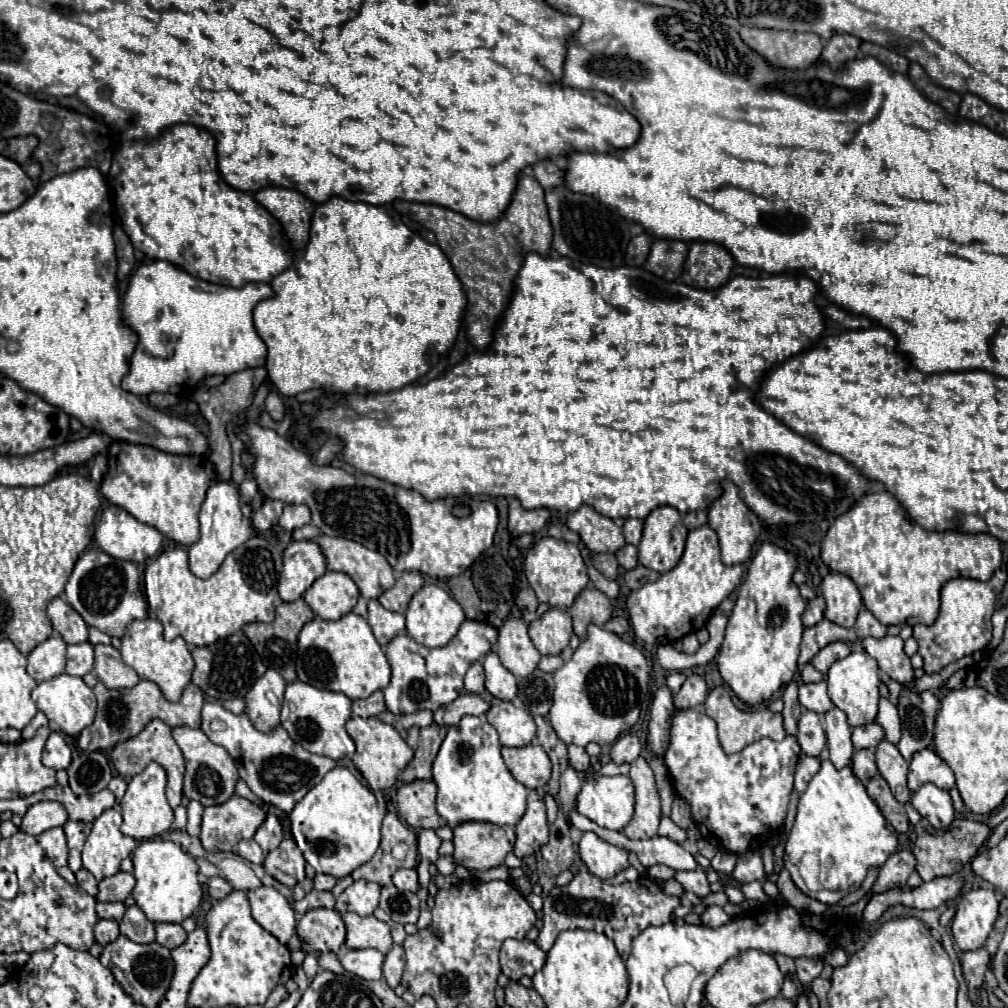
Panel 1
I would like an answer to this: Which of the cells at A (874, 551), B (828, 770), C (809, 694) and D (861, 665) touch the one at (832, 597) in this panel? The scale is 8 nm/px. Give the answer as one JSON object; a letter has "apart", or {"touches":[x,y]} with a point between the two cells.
{"A":{"touches":[851,580]},"B":"apart","C":"apart","D":"apart"}

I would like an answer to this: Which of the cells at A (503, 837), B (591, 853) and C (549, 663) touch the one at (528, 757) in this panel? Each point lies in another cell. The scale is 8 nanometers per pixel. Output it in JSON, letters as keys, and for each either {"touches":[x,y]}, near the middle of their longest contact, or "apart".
{"A":"apart","B":"apart","C":"apart"}

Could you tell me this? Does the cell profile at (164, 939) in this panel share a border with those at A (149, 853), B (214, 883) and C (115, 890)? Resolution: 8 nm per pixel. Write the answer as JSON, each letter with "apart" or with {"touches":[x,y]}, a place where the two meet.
{"A":{"touches":[167,922]},"B":"apart","C":"apart"}

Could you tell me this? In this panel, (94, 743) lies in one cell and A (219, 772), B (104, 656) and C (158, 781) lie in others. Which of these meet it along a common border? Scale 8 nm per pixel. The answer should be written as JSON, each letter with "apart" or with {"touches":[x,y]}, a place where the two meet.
{"A":{"touches":[186,726]},"B":{"touches":[118,688]},"C":"apart"}

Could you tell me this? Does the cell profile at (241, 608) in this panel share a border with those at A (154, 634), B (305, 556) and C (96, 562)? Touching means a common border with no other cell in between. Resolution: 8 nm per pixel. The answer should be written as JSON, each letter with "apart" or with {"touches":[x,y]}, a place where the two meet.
{"A":{"touches":[163,635]},"B":{"touches":[277,587]},"C":{"touches":[144,595]}}

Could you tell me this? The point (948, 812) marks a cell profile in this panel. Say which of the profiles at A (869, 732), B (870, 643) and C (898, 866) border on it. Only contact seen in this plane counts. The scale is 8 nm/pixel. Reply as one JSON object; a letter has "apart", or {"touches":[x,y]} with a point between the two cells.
{"A":"apart","B":"apart","C":"apart"}

